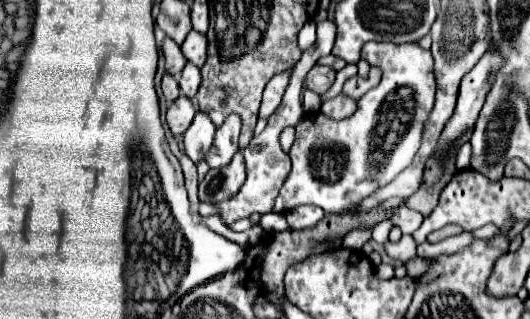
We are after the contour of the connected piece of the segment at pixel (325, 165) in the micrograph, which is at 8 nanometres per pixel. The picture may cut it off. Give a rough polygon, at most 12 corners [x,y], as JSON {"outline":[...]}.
{"outline":[[367,42],[357,112],[295,126],[277,212],[341,214],[407,168],[435,102],[433,56]]}

